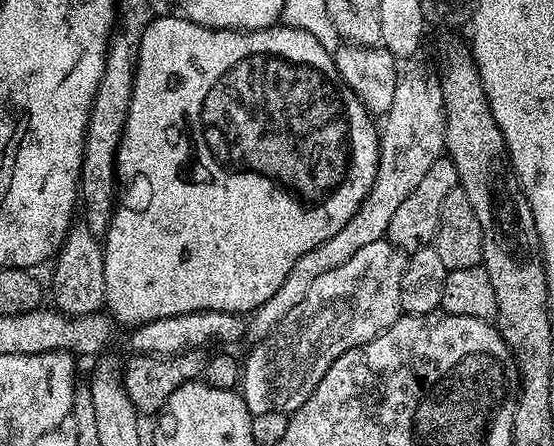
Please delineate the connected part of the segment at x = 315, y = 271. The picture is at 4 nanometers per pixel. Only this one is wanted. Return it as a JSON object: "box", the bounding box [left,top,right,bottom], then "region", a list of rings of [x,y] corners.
{"box":[246,72,446,343],"region":[[[403,72],[396,83],[396,95],[392,98],[392,107],[388,107],[388,111],[380,121],[378,170],[368,195],[362,200],[362,206],[358,208],[356,215],[352,215],[352,219],[348,219],[348,223],[344,227],[340,227],[340,231],[336,231],[336,235],[332,235],[332,239],[324,239],[324,243],[320,243],[320,247],[312,247],[312,251],[308,251],[308,255],[300,255],[300,259],[296,259],[296,267],[292,267],[292,271],[288,271],[288,279],[284,279],[284,283],[280,283],[280,291],[276,291],[276,295],[272,295],[272,299],[268,299],[268,303],[264,303],[259,309],[254,310],[246,327],[246,337],[249,340],[252,339],[251,342],[254,343],[265,339],[278,326],[280,319],[284,319],[284,315],[288,315],[288,311],[292,311],[292,307],[296,307],[296,303],[300,303],[300,299],[306,297],[308,287],[312,287],[312,283],[316,283],[316,279],[320,279],[320,275],[324,275],[327,271],[336,271],[336,267],[340,267],[340,263],[348,263],[348,259],[352,259],[352,255],[356,255],[356,251],[368,247],[368,243],[383,240],[388,231],[388,223],[392,223],[392,215],[400,208],[400,203],[404,203],[404,199],[408,199],[408,195],[412,195],[412,191],[416,191],[416,183],[420,183],[420,179],[424,179],[424,175],[428,175],[434,162],[443,156],[445,147],[446,112],[442,102],[442,86],[439,78],[437,76],[429,77],[426,73]]]}

